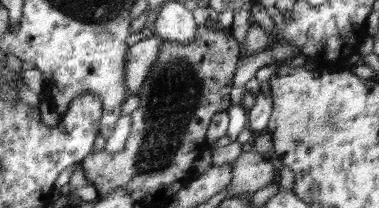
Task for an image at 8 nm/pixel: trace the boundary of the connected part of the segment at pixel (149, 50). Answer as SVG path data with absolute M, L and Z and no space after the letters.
M154 34L132 45L128 53L125 83L132 95L139 95L161 50L161 38Z

